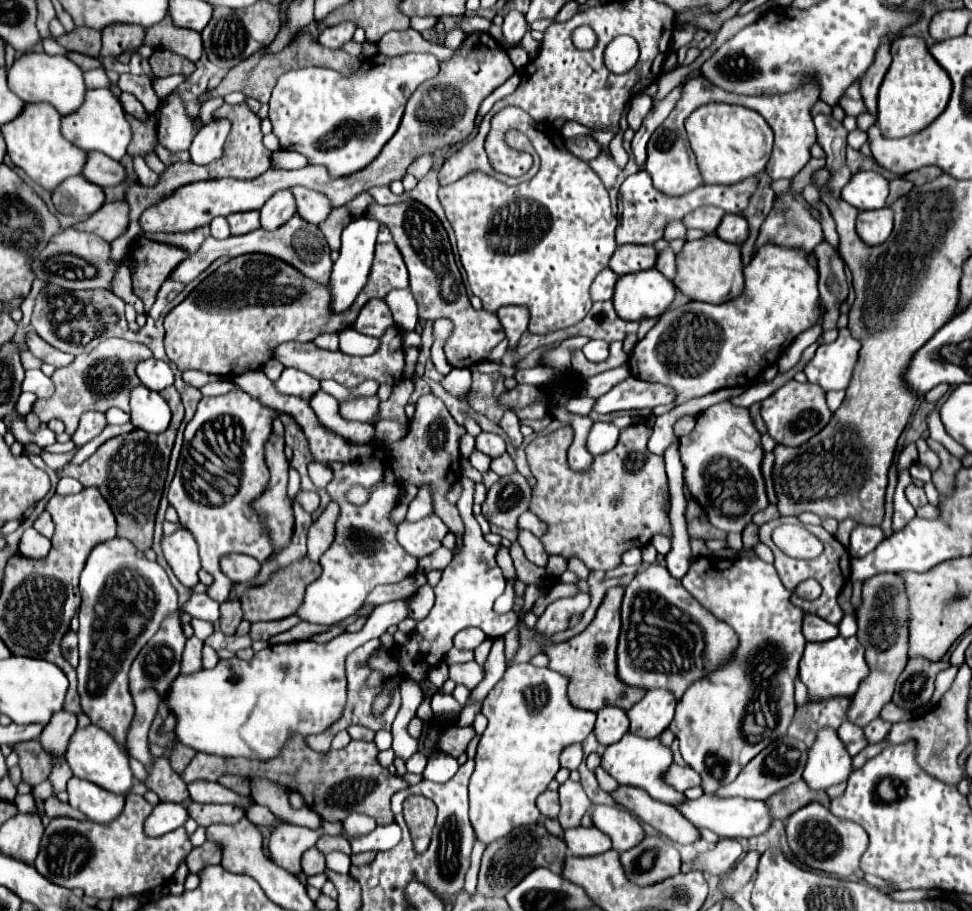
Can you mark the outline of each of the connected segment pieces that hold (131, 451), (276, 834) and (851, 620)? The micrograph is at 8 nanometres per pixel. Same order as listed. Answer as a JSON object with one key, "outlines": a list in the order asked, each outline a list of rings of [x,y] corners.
{"outlines":[[[[165,388],[161,392],[165,400],[171,406],[173,420],[169,428],[161,434],[147,434],[143,430],[133,430],[129,434],[115,436],[101,444],[95,454],[91,454],[81,466],[65,464],[65,468],[57,470],[61,476],[77,478],[85,488],[97,486],[101,496],[111,506],[115,520],[117,520],[117,536],[133,542],[139,550],[151,548],[153,542],[153,524],[155,524],[155,512],[159,508],[165,476],[167,476],[167,462],[171,456],[171,448],[177,436],[177,428],[183,420],[183,408],[179,392],[173,388]]],[[[323,822],[319,830],[309,830],[293,824],[277,824],[277,828],[271,834],[269,840],[269,858],[285,868],[291,874],[301,874],[301,856],[305,850],[313,848],[317,838],[321,834],[331,834],[339,836],[341,834],[341,824],[329,824]]],[[[845,614],[841,624],[839,624],[839,635],[843,638],[849,638],[849,636],[855,636],[857,634],[857,620],[855,620],[855,614]]]]}

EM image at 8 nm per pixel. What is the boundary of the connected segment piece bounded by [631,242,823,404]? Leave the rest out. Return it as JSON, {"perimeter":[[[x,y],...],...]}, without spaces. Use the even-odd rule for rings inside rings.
{"perimeter":[[[775,242],[763,244],[755,258],[745,266],[745,290],[739,298],[725,304],[689,302],[681,308],[671,308],[661,320],[647,332],[643,340],[631,352],[631,368],[639,380],[657,382],[675,390],[675,404],[699,398],[721,388],[751,386],[757,374],[773,366],[785,348],[805,330],[813,328],[821,320],[821,302],[817,290],[817,268],[809,262],[805,248],[781,246]]]}

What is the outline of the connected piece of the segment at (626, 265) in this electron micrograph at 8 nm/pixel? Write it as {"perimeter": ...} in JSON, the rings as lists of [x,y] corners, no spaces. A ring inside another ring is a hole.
{"perimeter":[[[627,244],[615,250],[609,268],[617,272],[619,276],[623,276],[623,274],[633,274],[633,272],[655,268],[655,264],[657,264],[657,250],[653,246]]]}

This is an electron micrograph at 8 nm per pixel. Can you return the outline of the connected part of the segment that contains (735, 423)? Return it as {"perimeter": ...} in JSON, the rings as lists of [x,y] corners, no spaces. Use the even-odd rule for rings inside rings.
{"perimeter":[[[719,402],[709,406],[697,416],[697,424],[689,436],[681,438],[681,462],[685,466],[683,478],[689,488],[689,494],[705,508],[709,522],[725,532],[743,532],[751,522],[751,516],[765,508],[767,494],[765,482],[761,476],[761,436],[755,430],[747,408],[735,406],[731,402]],[[731,502],[743,506],[741,514],[729,514]]]}

